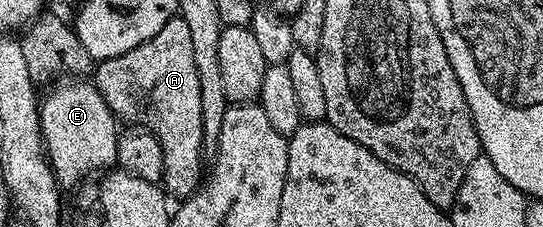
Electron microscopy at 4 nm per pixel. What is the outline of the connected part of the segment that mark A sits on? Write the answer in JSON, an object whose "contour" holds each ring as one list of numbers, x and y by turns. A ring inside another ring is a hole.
{"contour":[[173,17,158,29,158,33,154,33,154,37,150,37,150,41,134,45,130,53,99,60,94,67,94,82,117,120,129,119,129,124,152,132,158,145,162,145,163,190,169,196,177,195,177,200,187,199,202,182,200,162,205,162,206,156,202,137,202,93,198,90,198,69,194,66,194,48,186,21]]}

